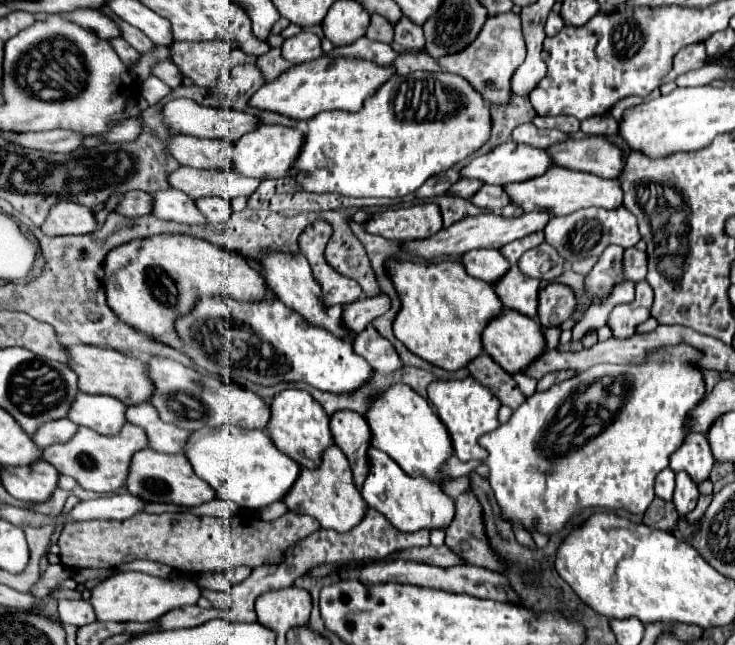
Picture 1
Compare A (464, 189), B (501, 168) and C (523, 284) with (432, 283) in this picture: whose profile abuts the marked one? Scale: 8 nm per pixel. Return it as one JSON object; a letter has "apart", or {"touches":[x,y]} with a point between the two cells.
{"A":"apart","B":"apart","C":{"touches":[499,297]}}

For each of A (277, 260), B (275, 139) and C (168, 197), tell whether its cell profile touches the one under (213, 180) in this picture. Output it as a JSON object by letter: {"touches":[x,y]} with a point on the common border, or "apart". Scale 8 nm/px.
{"A":"apart","B":{"touches":[245,175]},"C":{"touches":[182,191]}}

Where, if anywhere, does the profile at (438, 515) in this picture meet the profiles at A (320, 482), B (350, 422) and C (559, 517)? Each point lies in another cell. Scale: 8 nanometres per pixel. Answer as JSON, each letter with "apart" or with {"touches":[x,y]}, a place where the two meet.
{"A":{"touches":[363,499]},"B":{"touches":[368,465]},"C":"apart"}

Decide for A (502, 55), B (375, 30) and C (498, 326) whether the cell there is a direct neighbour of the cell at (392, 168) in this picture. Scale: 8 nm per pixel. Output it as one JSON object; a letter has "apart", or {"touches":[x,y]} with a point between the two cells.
{"A":{"touches":[470,84]},"B":"apart","C":"apart"}

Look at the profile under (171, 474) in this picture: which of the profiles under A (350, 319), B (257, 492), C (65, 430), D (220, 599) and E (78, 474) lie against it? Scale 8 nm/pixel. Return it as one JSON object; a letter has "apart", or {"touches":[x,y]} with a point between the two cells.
{"A":"apart","B":{"touches":[199,477]},"C":"apart","D":"apart","E":{"touches":[131,462]}}

